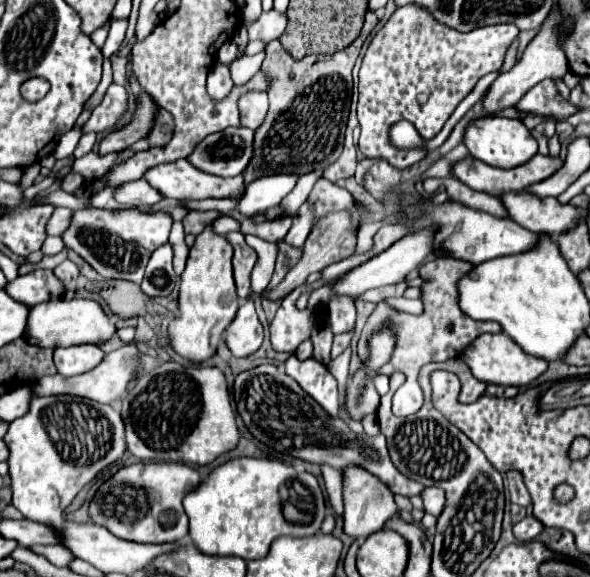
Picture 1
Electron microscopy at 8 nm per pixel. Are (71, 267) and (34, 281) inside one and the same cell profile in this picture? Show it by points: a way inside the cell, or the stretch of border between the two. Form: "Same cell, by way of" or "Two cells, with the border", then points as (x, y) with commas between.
Two cells, with the border (53, 270), (53, 272), (57, 275), (57, 278), (61, 280), (61, 282), (63, 282), (65, 288), (68, 288), (68, 291), (70, 291), (71, 294)

